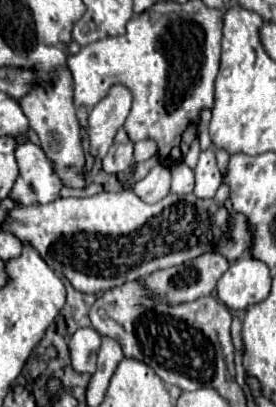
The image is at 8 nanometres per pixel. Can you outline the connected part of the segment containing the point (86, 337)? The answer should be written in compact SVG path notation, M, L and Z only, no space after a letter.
M91 327L77 329L69 343L73 369L79 373L93 373L99 347L101 347L101 337L99 337L99 333L95 333L95 329L91 329Z

